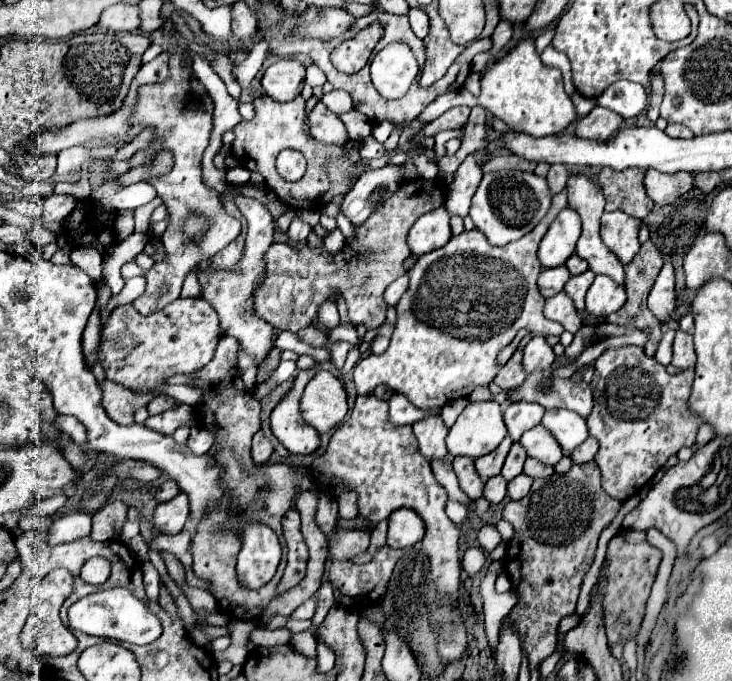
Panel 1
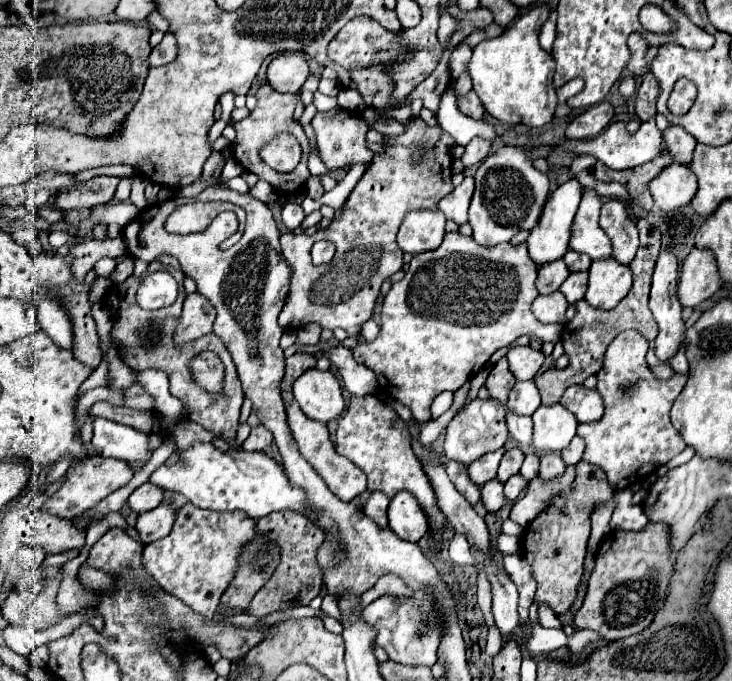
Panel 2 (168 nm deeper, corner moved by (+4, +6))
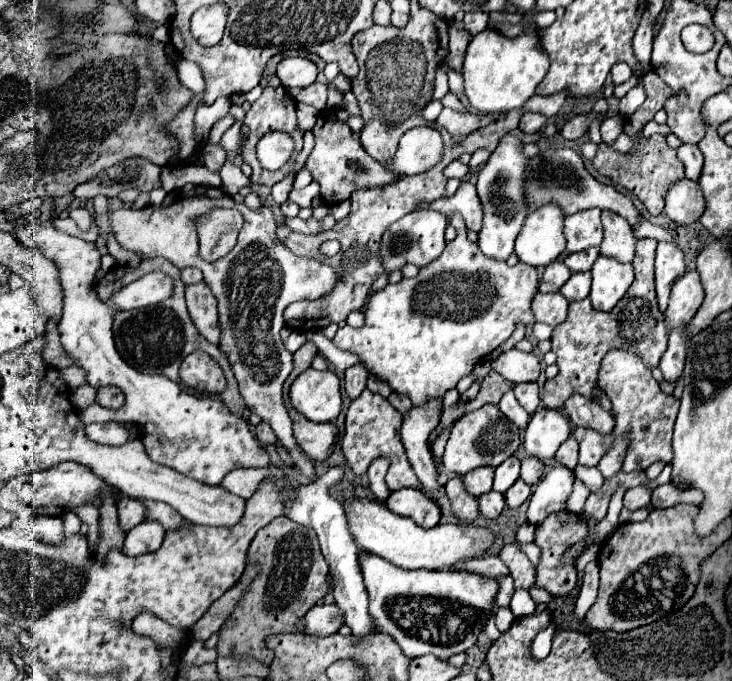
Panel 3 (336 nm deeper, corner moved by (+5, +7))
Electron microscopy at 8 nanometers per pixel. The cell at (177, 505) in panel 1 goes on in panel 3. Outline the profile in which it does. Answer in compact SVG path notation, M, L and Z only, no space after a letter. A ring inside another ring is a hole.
M143 520L135 528L127 532L125 538L125 552L127 556L139 556L147 552L155 552L163 542L165 530L157 520Z

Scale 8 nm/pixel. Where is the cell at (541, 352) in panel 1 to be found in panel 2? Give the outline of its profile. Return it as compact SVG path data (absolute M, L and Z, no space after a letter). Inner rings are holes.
M530 345L512 347L508 351L506 359L508 359L508 367L510 367L512 375L516 379L520 379L520 381L526 381L526 379L534 379L534 375L542 367L544 353L542 351L534 351Z

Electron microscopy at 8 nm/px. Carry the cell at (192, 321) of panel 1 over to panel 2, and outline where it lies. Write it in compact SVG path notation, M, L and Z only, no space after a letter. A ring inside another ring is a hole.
M190 293L182 307L182 317L178 321L176 343L184 345L192 339L198 339L212 331L212 323L216 319L214 305L204 299L200 293Z

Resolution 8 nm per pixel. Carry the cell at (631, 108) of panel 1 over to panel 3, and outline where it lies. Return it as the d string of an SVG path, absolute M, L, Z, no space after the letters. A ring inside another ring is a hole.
M617 64L615 68L611 68L611 76L613 76L615 84L623 84L633 76L633 72L631 72L631 68L627 64Z

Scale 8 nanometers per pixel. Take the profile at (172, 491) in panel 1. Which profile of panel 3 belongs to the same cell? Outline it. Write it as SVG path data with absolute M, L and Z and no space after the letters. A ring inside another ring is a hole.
M127 496L121 498L117 502L117 510L119 510L119 520L123 520L125 530L131 530L133 526L145 520L145 504L137 498L127 498Z

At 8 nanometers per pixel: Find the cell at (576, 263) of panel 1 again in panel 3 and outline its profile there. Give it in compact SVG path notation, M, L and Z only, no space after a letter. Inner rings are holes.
M589 248L589 250L583 250L583 252L575 252L575 254L567 254L565 256L565 264L571 272L587 272L591 270L595 258L599 256L599 250L597 248Z

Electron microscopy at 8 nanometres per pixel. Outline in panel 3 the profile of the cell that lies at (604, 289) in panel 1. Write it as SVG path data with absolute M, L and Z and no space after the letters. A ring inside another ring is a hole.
M599 256L591 268L593 286L589 298L595 310L611 310L633 284L633 266L615 258Z

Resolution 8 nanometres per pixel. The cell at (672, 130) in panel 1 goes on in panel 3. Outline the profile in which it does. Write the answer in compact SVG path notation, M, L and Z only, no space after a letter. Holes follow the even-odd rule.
M681 144L677 148L677 156L685 166L685 176L689 180L697 180L701 168L703 168L703 154L701 154L699 146L697 144L695 146L693 144Z

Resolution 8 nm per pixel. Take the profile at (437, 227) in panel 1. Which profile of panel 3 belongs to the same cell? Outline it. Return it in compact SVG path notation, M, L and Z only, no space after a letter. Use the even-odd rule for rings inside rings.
M413 210L407 216L403 216L401 220L397 220L383 234L381 250L379 250L383 266L387 268L387 274L393 270L401 270L409 262L421 268L423 264L429 264L431 260L439 258L439 254L445 248L445 238L443 238L445 226L447 226L447 220L435 210Z

